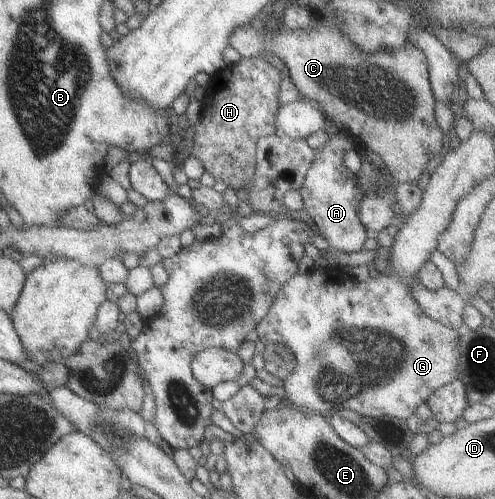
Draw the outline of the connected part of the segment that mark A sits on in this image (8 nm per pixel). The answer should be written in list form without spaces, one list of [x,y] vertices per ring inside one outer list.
[[[330,130],[330,137],[325,145],[313,150],[313,159],[303,176],[298,192],[306,210],[312,219],[316,231],[325,239],[328,247],[341,253],[351,253],[363,249],[365,227],[357,219],[357,205],[363,193],[357,189],[355,174],[347,169],[342,161],[345,152],[355,147],[354,140],[344,131]]]

